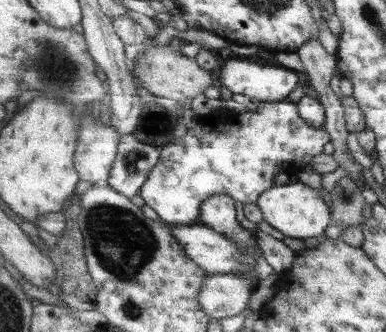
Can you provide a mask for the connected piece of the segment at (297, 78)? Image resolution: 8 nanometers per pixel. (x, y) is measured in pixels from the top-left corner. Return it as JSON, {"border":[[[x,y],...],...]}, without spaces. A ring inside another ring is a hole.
{"border":[[[228,57],[221,64],[220,80],[228,89],[237,95],[248,95],[259,102],[288,101],[289,95],[299,87],[307,85],[304,73],[293,71],[289,68],[265,65],[257,60],[251,61],[247,57]]]}

